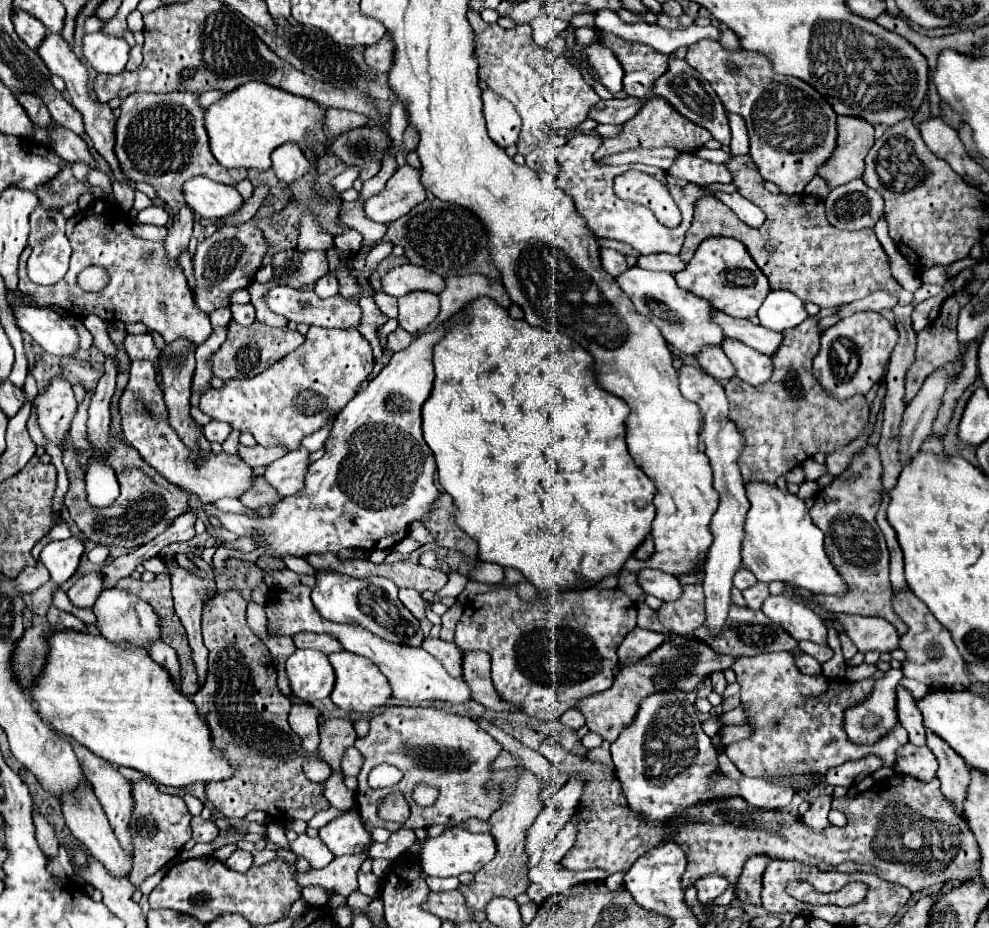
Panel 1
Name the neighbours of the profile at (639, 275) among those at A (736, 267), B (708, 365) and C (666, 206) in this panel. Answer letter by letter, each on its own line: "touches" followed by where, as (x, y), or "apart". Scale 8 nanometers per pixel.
A: touches (693, 293)
B: touches (705, 347)
C: apart

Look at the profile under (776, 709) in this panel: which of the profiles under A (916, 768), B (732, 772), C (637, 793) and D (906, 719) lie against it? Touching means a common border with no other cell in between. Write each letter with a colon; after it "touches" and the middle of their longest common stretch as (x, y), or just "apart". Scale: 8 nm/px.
A: touches (896, 753)
B: touches (733, 763)
C: touches (771, 780)
D: touches (905, 730)

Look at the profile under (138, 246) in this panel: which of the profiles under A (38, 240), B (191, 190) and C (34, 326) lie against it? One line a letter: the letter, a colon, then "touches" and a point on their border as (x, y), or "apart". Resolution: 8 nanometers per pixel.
A: touches (68, 262)
B: apart
C: touches (29, 300)

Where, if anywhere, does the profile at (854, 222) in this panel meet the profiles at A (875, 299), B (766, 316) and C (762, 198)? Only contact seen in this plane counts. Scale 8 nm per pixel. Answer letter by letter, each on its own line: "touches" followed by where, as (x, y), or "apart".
A: apart
B: apart
C: touches (840, 228)

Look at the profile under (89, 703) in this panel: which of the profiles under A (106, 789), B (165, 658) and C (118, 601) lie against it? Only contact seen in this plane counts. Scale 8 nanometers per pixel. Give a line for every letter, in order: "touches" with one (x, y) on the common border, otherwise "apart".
A: touches (93, 752)
B: touches (162, 667)
C: touches (122, 643)

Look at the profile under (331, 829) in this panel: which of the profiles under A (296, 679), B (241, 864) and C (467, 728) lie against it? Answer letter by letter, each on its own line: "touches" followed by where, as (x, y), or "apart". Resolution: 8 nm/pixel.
A: apart
B: apart
C: touches (362, 820)

